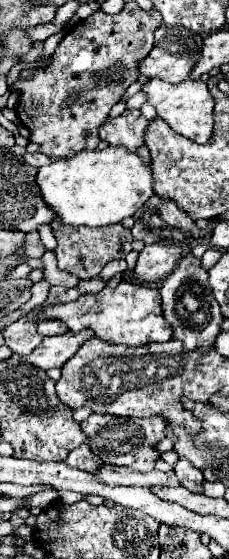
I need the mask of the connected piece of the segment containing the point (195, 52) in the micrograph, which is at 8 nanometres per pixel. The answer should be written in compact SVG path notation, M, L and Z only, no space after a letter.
M158 27L158 43L150 55L140 61L140 75L158 77L168 83L180 83L188 79L190 69L200 57L202 37L190 29Z

